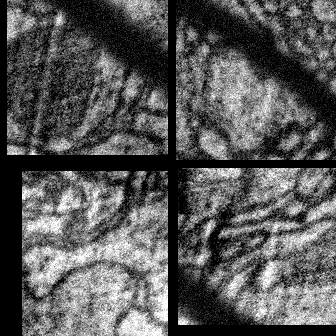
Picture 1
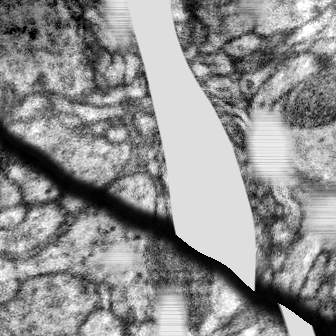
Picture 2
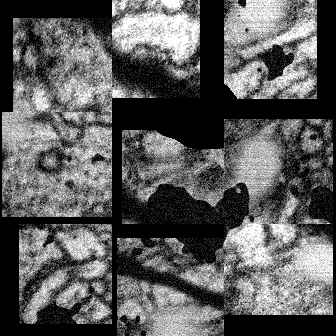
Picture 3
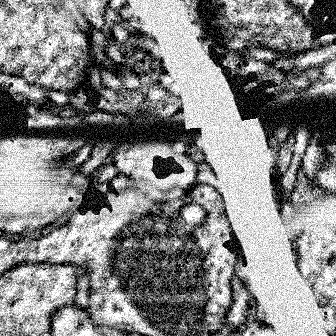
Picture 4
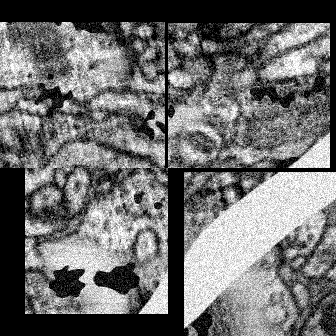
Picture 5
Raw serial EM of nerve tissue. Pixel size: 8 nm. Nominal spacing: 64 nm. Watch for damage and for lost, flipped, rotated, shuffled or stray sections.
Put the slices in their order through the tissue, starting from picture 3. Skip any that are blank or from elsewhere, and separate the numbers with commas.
3, 5, 2, 1, 4

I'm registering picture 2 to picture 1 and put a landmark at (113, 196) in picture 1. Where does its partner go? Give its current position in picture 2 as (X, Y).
(57, 207)

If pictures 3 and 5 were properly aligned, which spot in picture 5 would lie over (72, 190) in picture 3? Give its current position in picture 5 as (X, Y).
(123, 215)

